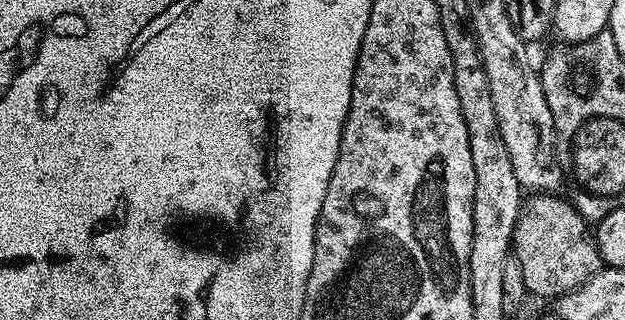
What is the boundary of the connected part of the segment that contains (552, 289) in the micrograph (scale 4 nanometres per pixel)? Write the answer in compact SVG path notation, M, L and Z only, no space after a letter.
M534 194L518 213L512 256L524 274L527 293L557 298L580 287L600 267L595 237L574 205L558 194Z

